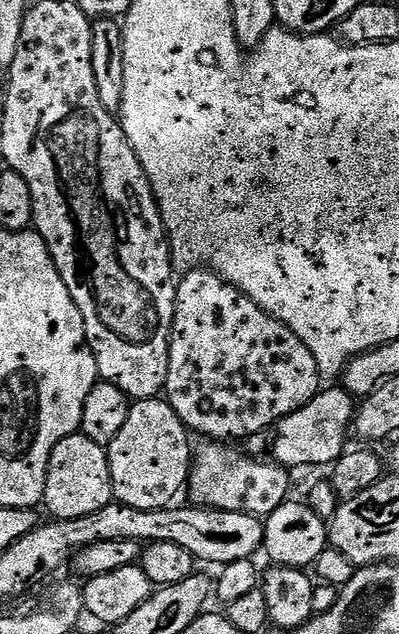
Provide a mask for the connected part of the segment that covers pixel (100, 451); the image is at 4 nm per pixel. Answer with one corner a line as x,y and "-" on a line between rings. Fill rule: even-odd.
80,431
64,437
55,447
47,471
43,505
44,508
49,508
48,516
58,521
79,519
83,515
92,515
94,511
103,511
103,507
107,507
114,500
106,446
87,439

